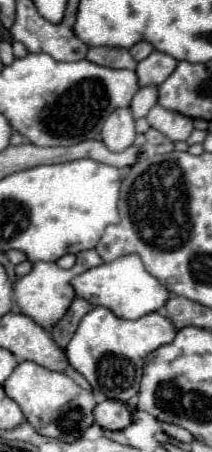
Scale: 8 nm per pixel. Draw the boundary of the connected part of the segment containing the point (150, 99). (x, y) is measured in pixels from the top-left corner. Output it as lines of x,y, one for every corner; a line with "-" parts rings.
141,87
131,101
131,111
135,119
147,115
147,111
157,103
157,87

